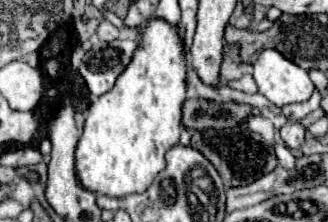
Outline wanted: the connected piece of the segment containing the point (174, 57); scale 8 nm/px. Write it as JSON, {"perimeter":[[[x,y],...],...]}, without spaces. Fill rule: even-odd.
{"perimeter":[[[152,19],[144,25],[144,31],[142,31],[142,45],[140,49],[134,53],[134,59],[132,63],[126,67],[126,71],[118,77],[116,85],[112,91],[104,93],[96,103],[90,105],[88,109],[88,115],[86,115],[86,123],[84,123],[84,133],[76,145],[76,175],[80,177],[80,185],[84,185],[84,189],[92,191],[92,193],[102,193],[102,195],[108,195],[108,197],[126,197],[126,195],[132,195],[132,193],[144,193],[144,189],[148,189],[148,185],[152,183],[152,179],[164,169],[166,161],[164,161],[164,155],[170,147],[174,147],[180,139],[180,117],[182,117],[182,103],[186,99],[186,57],[184,57],[184,45],[182,45],[182,39],[178,35],[178,31],[168,25],[166,21],[160,21],[160,19]]]}

